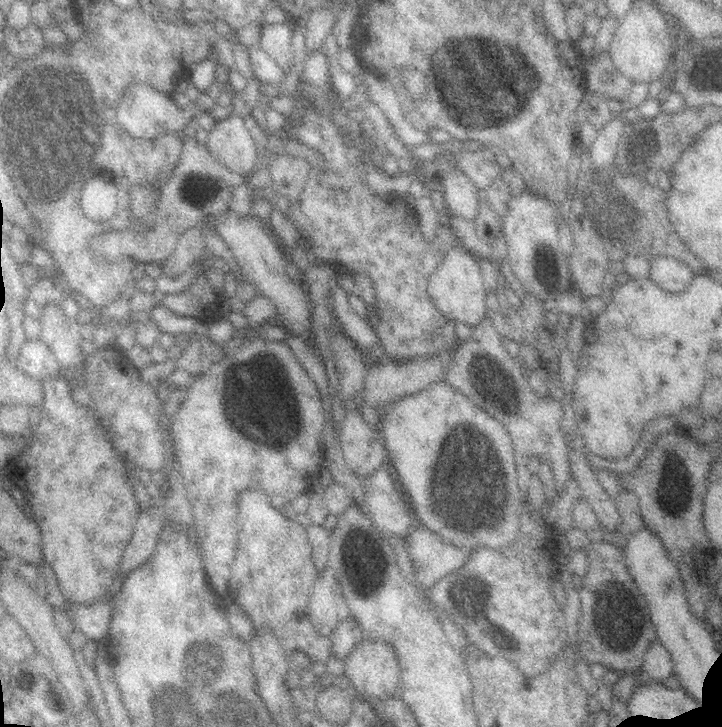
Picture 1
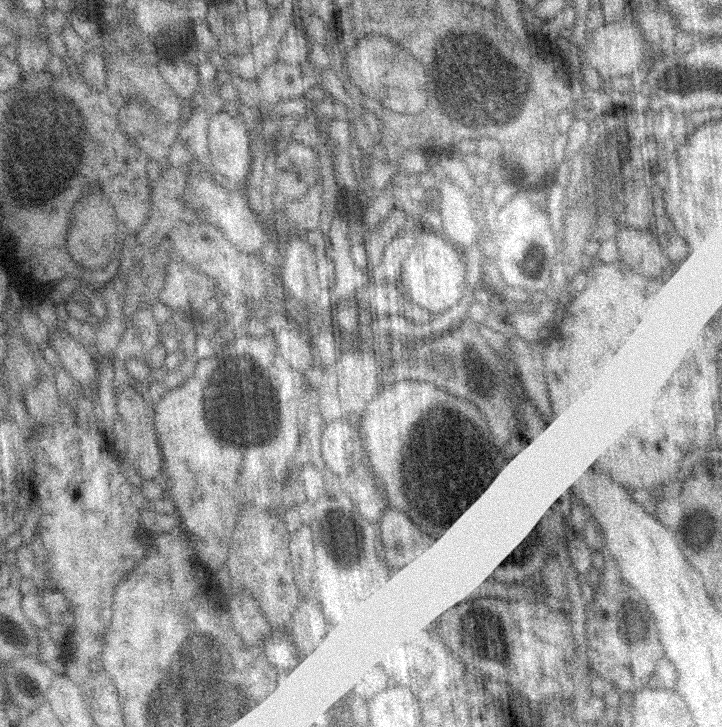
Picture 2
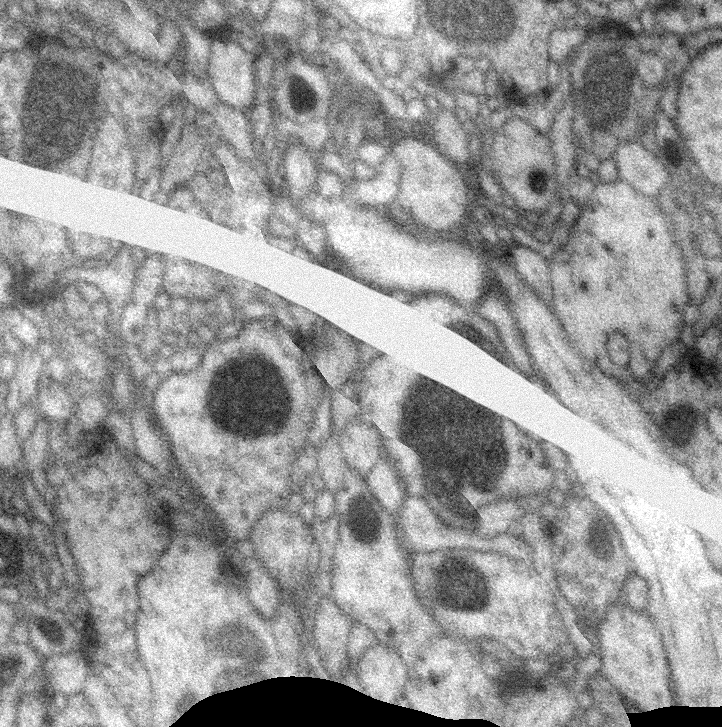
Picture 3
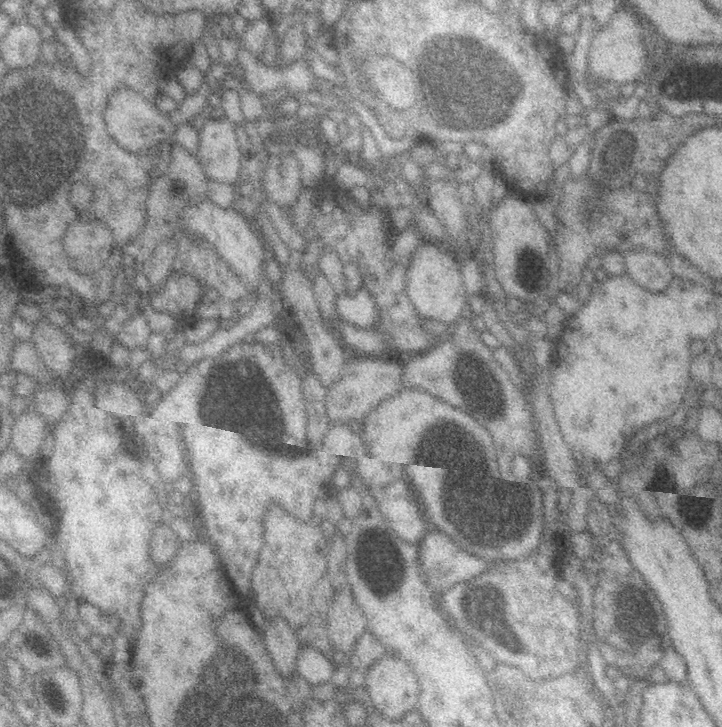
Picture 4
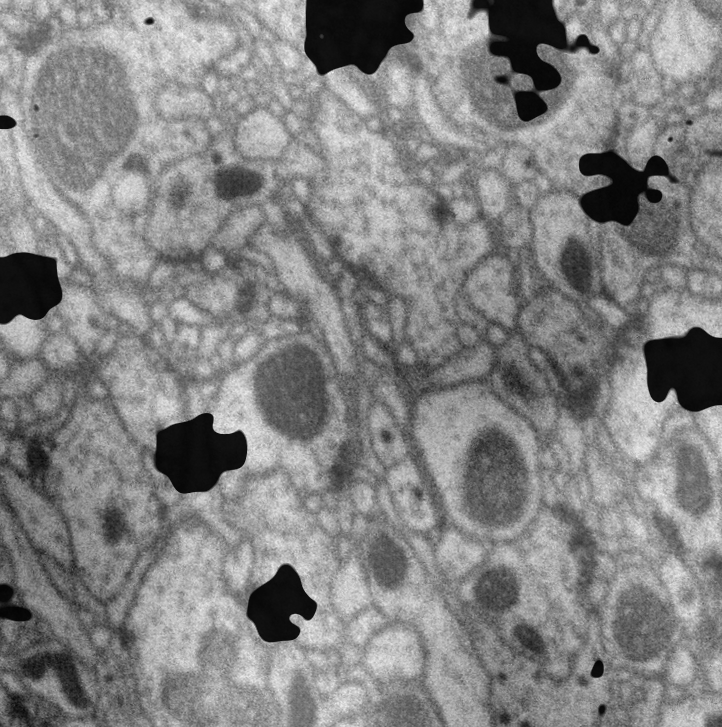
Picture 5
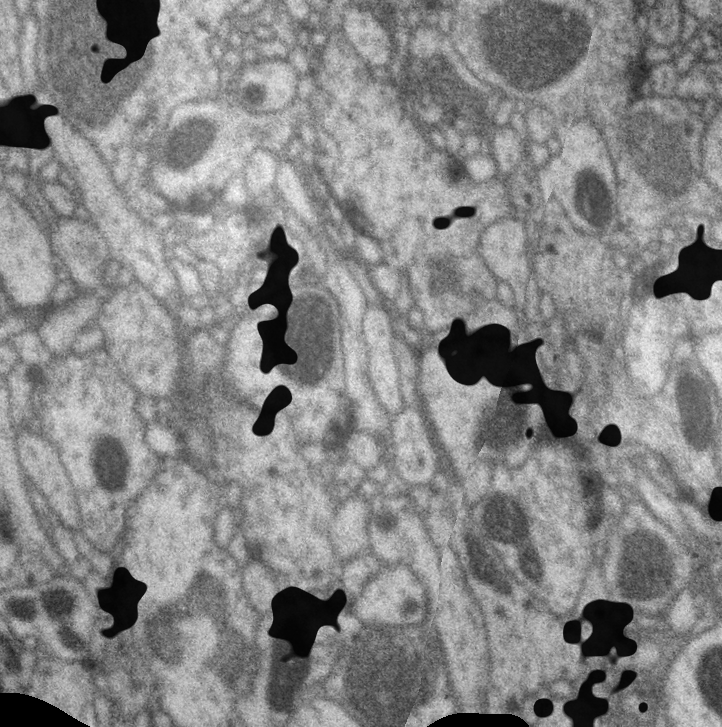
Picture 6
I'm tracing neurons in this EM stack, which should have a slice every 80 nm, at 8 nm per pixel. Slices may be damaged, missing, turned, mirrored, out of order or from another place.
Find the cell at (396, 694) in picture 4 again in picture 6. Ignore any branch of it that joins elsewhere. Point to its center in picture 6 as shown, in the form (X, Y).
(395, 599)

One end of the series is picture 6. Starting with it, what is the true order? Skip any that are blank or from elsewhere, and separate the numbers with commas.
6, 5, 1, 4, 2, 3

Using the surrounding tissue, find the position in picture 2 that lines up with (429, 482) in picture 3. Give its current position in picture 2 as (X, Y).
(406, 497)

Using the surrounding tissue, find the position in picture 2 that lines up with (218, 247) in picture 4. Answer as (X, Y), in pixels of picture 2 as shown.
(222, 237)

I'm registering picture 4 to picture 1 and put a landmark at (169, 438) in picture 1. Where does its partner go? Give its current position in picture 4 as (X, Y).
(186, 440)

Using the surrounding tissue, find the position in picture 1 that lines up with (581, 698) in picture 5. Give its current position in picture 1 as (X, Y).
(561, 693)

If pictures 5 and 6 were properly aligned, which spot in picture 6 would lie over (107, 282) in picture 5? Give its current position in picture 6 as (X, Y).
(117, 228)

